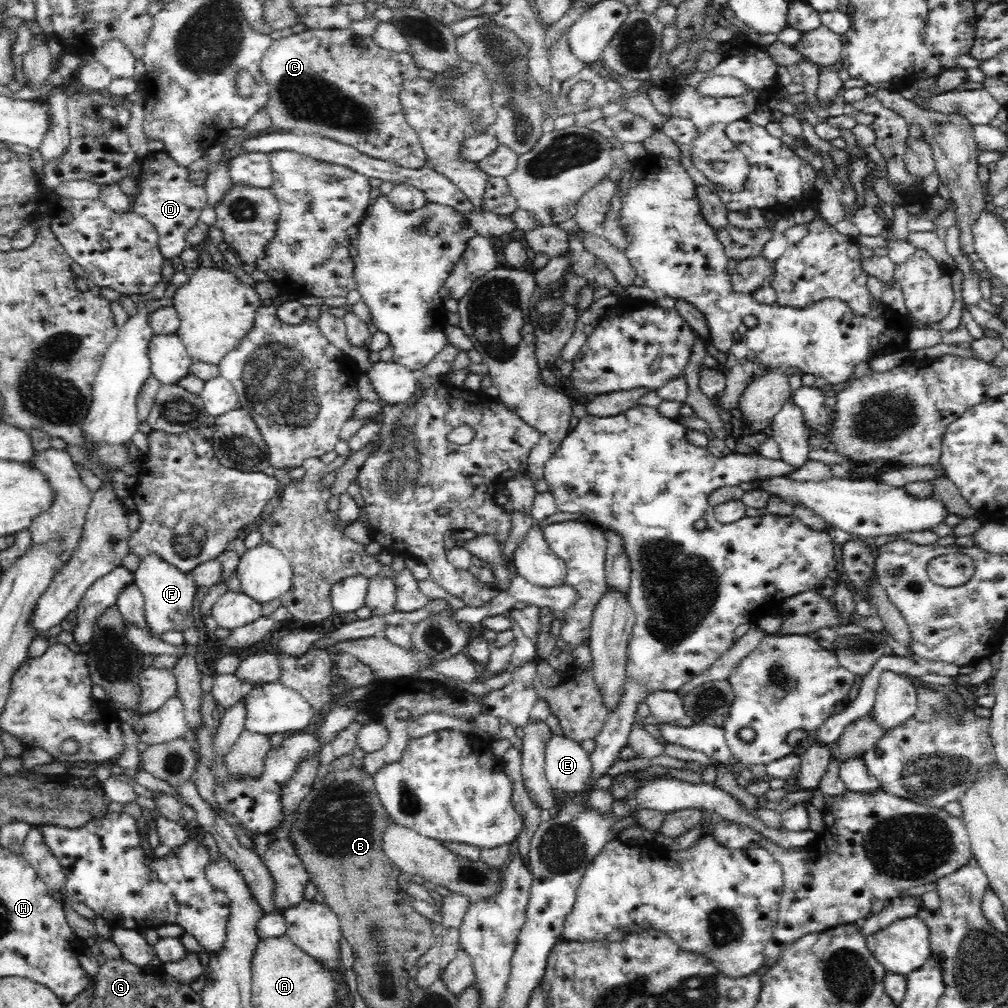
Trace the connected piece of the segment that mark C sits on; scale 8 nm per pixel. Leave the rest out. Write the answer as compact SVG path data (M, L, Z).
M307 28L303 32L293 33L290 36L281 37L276 40L274 39L263 54L259 72L264 75L267 83L271 85L265 110L270 115L272 128L278 128L278 130L280 130L280 128L282 128L282 130L294 130L294 132L300 132L300 130L302 130L304 133L318 134L324 138L335 140L340 144L347 144L348 146L354 147L363 155L372 156L372 158L394 163L404 168L421 169L426 166L426 157L421 145L421 140L419 139L418 133L414 130L414 127L411 127L410 123L405 119L401 98L399 97L402 84L404 84L406 80L418 80L421 78L420 67L414 62L410 53L386 50L378 46L372 36L360 36L355 34L352 28Z

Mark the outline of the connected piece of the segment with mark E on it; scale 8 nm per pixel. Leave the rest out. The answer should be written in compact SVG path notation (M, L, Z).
M553 735L546 744L545 775L553 790L582 792L592 778L590 754L578 742Z

